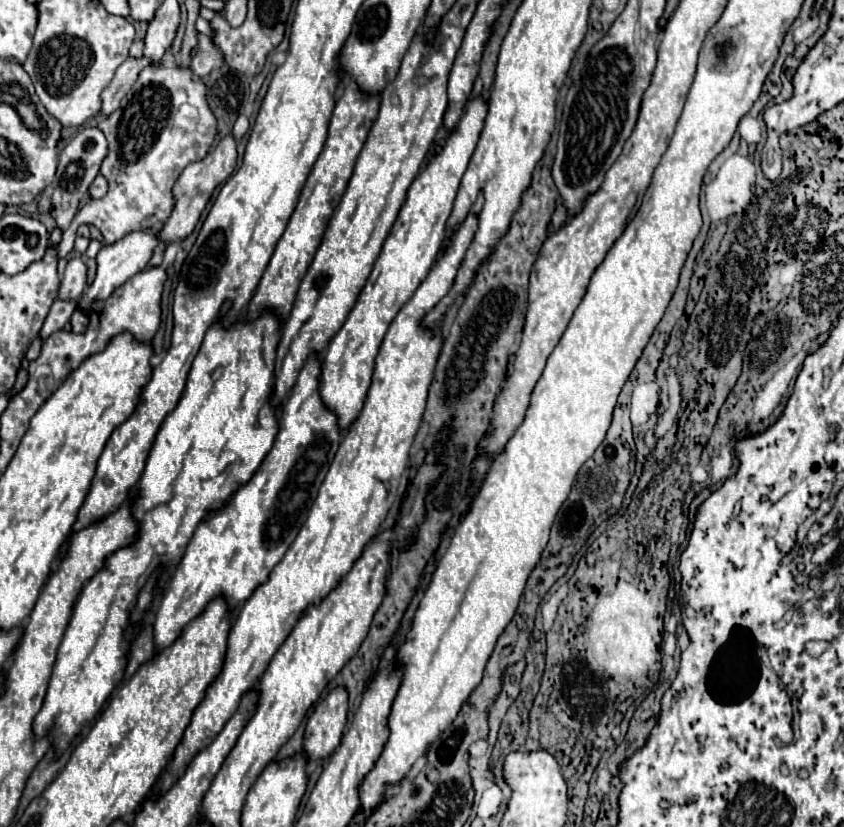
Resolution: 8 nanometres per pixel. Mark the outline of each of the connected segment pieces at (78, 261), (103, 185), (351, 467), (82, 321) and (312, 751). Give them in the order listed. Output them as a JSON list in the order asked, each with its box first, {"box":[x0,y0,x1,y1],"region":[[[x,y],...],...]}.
[{"box":[59,258,87,302],"region":[[[73,258],[67,262],[67,268],[63,272],[59,298],[61,300],[73,300],[77,302],[87,286],[87,268],[83,258]]]},{"box":[89,174,107,198],"region":[[[99,174],[95,180],[93,180],[93,184],[89,186],[89,194],[93,196],[93,198],[103,198],[105,194],[107,194],[107,182],[105,182],[105,178]]]},{"box":[147,196,483,800],"region":[[[483,196],[477,198],[471,214],[467,216],[467,220],[459,226],[459,230],[453,234],[453,242],[449,248],[443,250],[443,254],[437,258],[437,262],[433,264],[431,272],[427,274],[427,278],[421,282],[421,286],[415,290],[415,294],[411,296],[411,300],[399,310],[399,314],[395,316],[395,320],[391,322],[383,344],[379,348],[379,354],[375,358],[375,372],[373,372],[373,382],[363,406],[363,412],[359,414],[359,418],[353,422],[353,426],[349,428],[349,432],[345,434],[333,462],[331,468],[319,488],[319,496],[313,502],[313,508],[309,512],[309,518],[305,520],[301,532],[297,534],[295,542],[289,546],[289,550],[285,552],[283,560],[273,568],[269,580],[265,584],[261,584],[253,596],[239,608],[237,618],[229,630],[227,636],[227,652],[225,652],[225,662],[221,672],[217,674],[217,678],[207,686],[205,696],[201,700],[201,704],[193,710],[191,722],[185,728],[185,734],[179,742],[179,746],[175,748],[173,758],[169,760],[169,764],[165,766],[165,770],[161,772],[159,780],[155,782],[153,790],[147,794],[149,800],[159,798],[163,792],[167,792],[177,778],[185,772],[187,764],[193,760],[193,756],[207,748],[211,744],[211,740],[223,730],[223,726],[227,724],[227,720],[235,714],[235,710],[239,708],[239,702],[243,698],[243,694],[247,694],[247,690],[253,690],[259,682],[259,678],[263,676],[265,668],[269,666],[273,654],[277,652],[277,648],[285,642],[285,638],[289,636],[289,632],[293,630],[293,626],[297,624],[297,620],[303,616],[303,612],[311,606],[311,604],[319,604],[335,586],[339,586],[339,582],[343,580],[343,576],[353,568],[355,560],[361,556],[365,544],[377,534],[381,522],[385,520],[389,508],[393,506],[405,470],[409,466],[409,450],[413,444],[413,438],[417,434],[417,428],[421,424],[423,418],[423,410],[425,410],[425,402],[427,402],[427,390],[433,378],[433,370],[435,370],[435,362],[441,350],[441,340],[439,340],[439,332],[429,332],[425,330],[419,322],[421,318],[451,290],[453,286],[453,278],[457,274],[457,268],[461,266],[461,260],[475,236],[477,230],[477,212],[483,206]]]},{"box":[71,310,89,334],"region":[[[75,310],[75,312],[73,312],[73,316],[71,316],[71,326],[73,326],[73,332],[75,332],[75,334],[85,332],[85,330],[87,330],[87,326],[89,326],[89,318],[85,316],[85,312]]]},{"box":[303,686,347,760],"region":[[[343,686],[333,688],[323,700],[317,702],[313,714],[305,726],[303,748],[309,760],[327,758],[341,742],[341,734],[347,722],[347,690]]]}]

